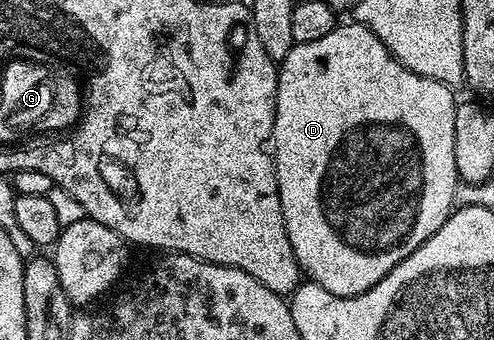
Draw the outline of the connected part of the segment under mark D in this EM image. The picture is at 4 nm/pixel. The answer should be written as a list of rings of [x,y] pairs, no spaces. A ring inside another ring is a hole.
[[[354,20],[348,21],[348,26],[336,25],[329,36],[321,36],[321,40],[312,40],[309,44],[295,44],[285,58],[278,63],[279,83],[277,84],[277,100],[275,101],[275,123],[271,133],[270,145],[273,147],[275,160],[275,175],[281,200],[281,212],[285,220],[285,232],[289,236],[289,244],[293,244],[293,256],[297,256],[300,271],[310,281],[316,282],[325,292],[333,292],[333,296],[348,298],[363,294],[373,284],[393,272],[405,256],[409,256],[451,214],[454,202],[454,192],[461,183],[454,162],[454,114],[457,105],[456,91],[432,78],[421,76],[409,68],[405,68],[385,48],[385,44],[372,32],[368,26]]]

